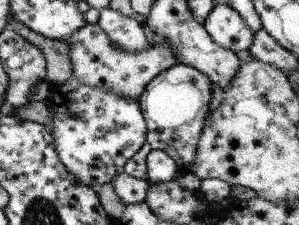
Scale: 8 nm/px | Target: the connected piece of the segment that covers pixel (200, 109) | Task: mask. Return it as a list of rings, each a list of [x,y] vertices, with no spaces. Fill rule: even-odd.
[[[182,63],[171,66],[150,80],[137,100],[146,125],[144,144],[123,164],[123,174],[148,182],[145,156],[154,149],[165,152],[174,161],[177,173],[190,172],[204,119],[210,112],[210,87],[211,82],[206,75]]]

